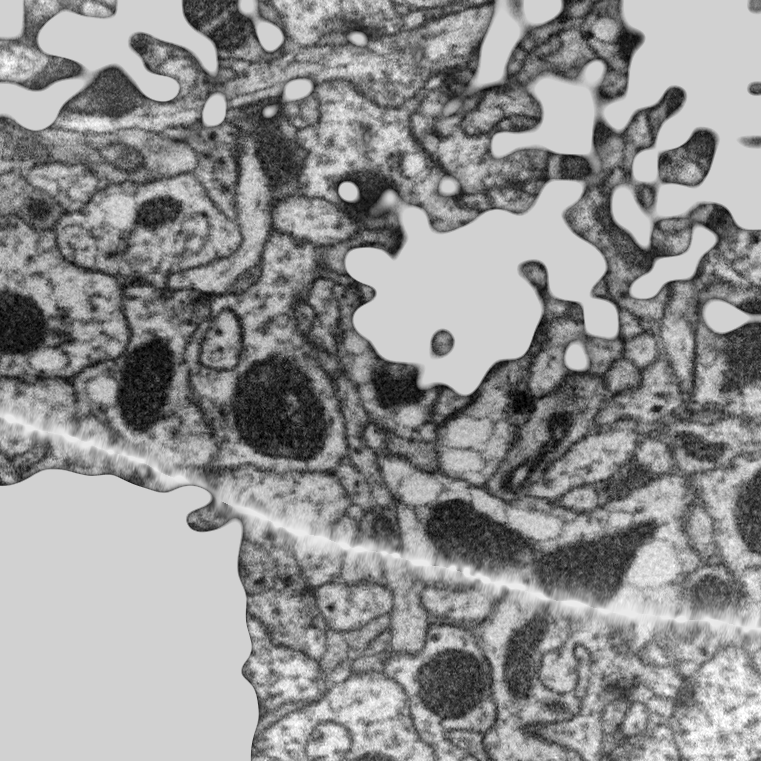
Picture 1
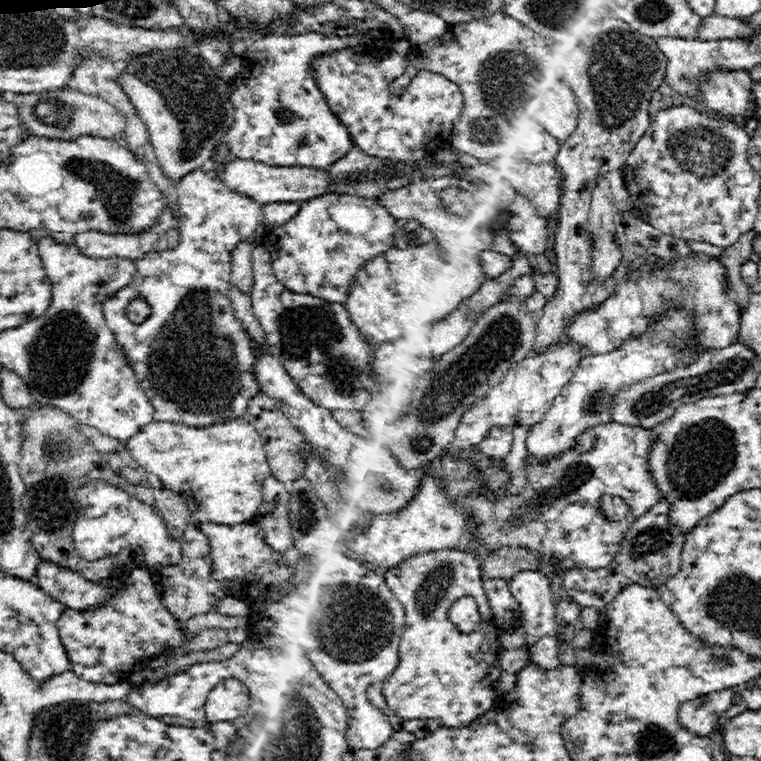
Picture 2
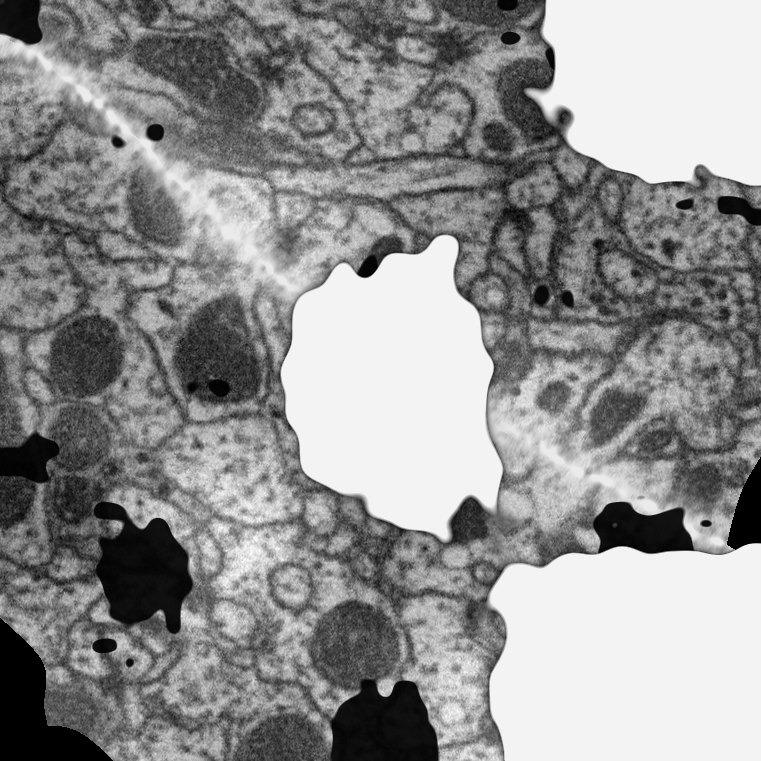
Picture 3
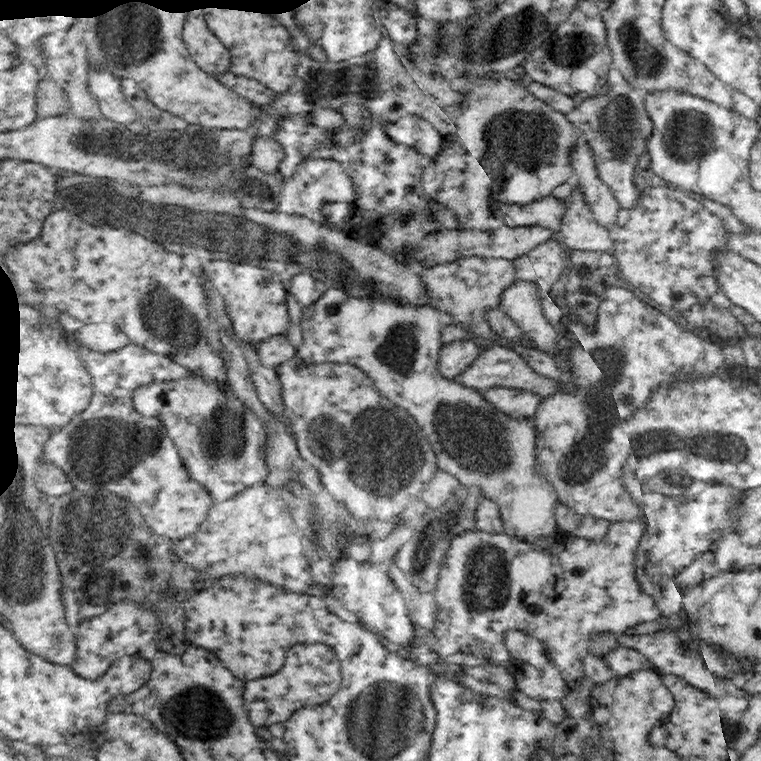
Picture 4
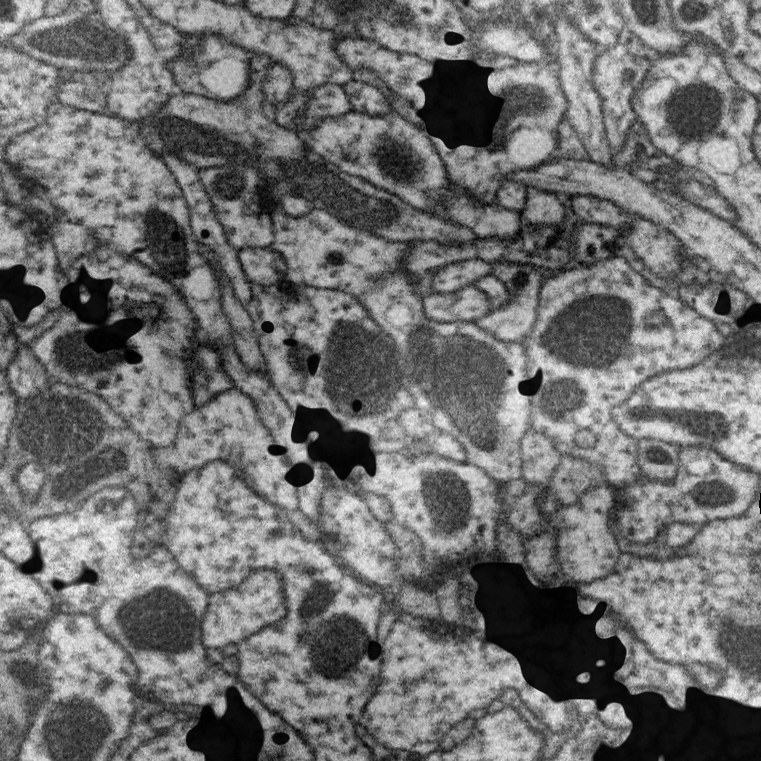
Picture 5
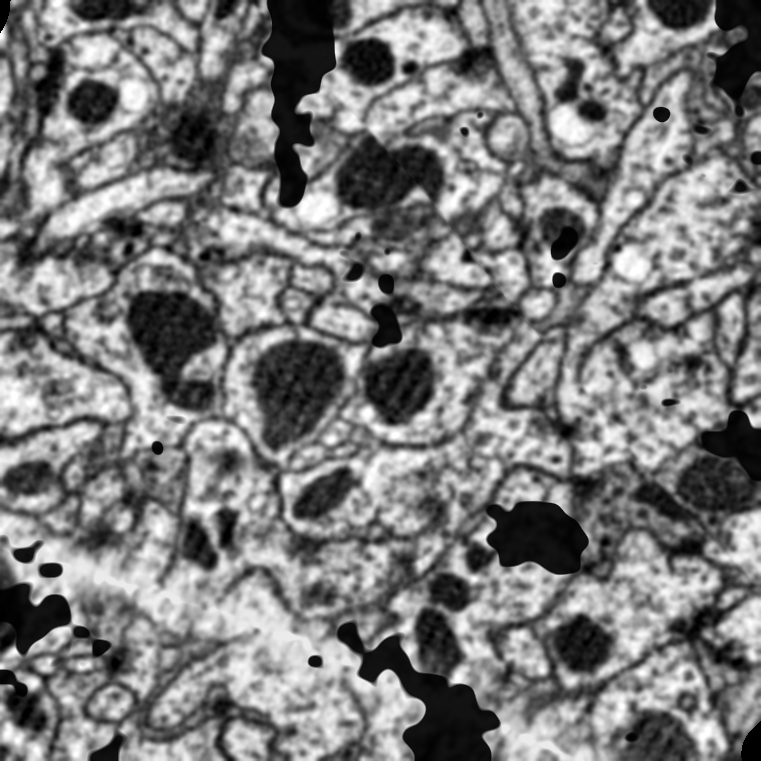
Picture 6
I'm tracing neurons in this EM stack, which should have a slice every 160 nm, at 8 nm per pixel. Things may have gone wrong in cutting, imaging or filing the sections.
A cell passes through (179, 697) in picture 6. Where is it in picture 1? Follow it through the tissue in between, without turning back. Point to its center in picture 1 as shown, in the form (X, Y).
(524, 627)

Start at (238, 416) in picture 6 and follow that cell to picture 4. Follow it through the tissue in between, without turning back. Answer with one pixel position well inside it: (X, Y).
(397, 343)

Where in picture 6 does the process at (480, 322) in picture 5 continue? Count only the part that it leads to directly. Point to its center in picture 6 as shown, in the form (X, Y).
(247, 292)

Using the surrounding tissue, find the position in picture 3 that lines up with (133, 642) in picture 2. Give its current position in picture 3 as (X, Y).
(147, 643)

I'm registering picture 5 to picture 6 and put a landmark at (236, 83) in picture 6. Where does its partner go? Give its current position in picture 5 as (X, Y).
(546, 82)

